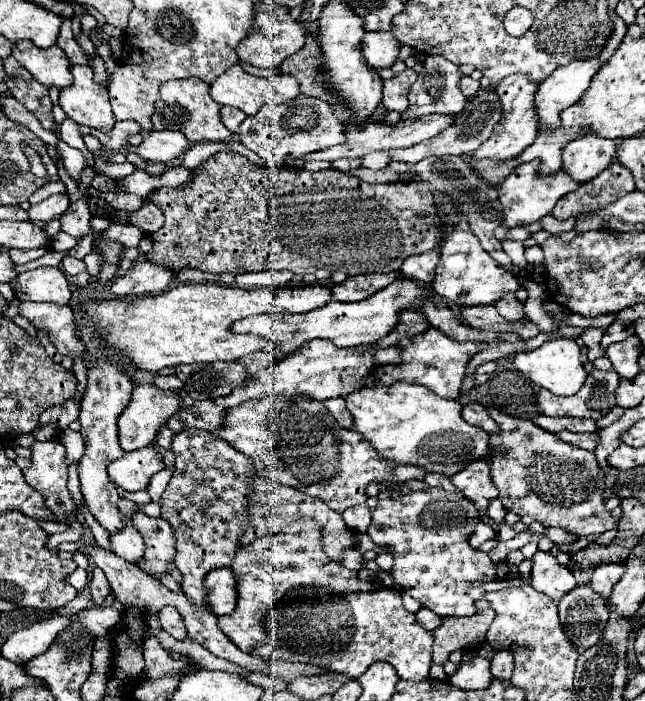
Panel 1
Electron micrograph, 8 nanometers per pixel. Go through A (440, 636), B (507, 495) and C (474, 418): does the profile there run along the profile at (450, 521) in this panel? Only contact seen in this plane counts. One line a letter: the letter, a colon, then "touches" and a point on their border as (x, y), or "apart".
A: touches (459, 616)
B: apart
C: apart

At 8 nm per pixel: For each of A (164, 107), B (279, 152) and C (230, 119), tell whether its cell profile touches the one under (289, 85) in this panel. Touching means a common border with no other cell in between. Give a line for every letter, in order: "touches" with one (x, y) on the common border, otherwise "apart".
A: touches (212, 97)
B: touches (273, 104)
C: touches (237, 108)

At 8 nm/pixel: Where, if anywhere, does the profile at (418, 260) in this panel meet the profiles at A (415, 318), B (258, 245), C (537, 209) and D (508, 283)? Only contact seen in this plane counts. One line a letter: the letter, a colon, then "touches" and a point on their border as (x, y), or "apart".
A: apart
B: touches (414, 254)
C: apart
D: touches (435, 267)

